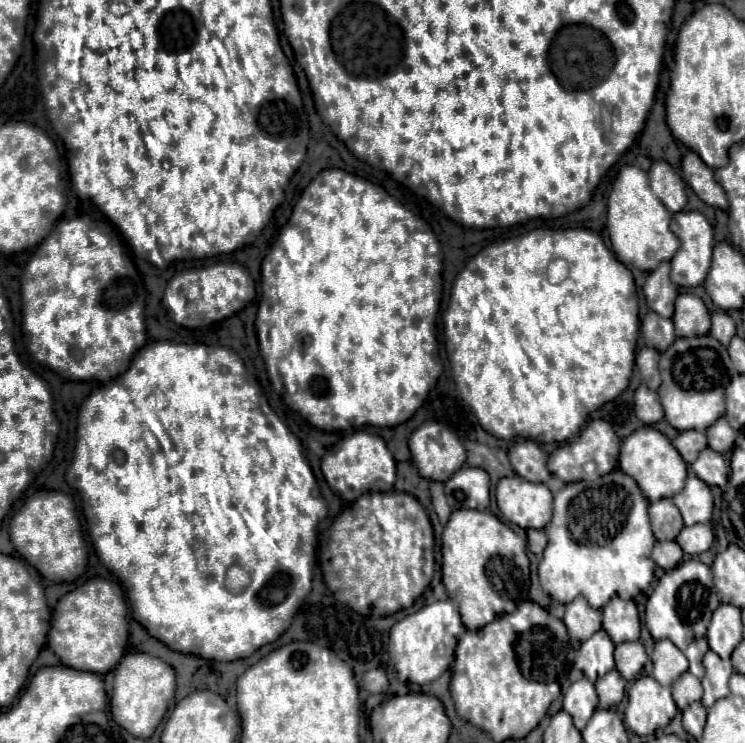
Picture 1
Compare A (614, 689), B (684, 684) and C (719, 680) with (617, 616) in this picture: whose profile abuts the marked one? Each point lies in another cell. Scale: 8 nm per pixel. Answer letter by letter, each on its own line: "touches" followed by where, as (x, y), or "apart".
A: apart
B: apart
C: apart

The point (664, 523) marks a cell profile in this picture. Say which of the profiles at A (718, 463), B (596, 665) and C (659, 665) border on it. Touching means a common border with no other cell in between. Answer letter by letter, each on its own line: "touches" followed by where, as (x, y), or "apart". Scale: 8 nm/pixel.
A: apart
B: apart
C: apart

